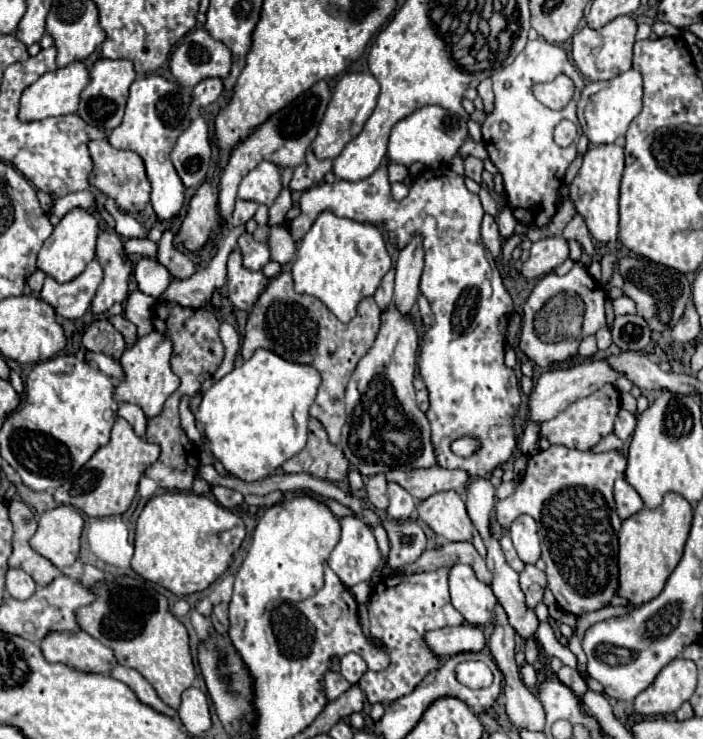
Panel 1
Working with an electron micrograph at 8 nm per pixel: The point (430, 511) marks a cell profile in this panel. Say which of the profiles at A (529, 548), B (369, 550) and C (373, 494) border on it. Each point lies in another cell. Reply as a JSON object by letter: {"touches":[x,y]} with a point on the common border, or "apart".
{"A":"apart","B":"apart","C":"apart"}

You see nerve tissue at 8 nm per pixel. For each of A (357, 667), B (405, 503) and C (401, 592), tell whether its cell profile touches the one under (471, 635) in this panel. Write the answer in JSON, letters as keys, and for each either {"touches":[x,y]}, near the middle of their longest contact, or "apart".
{"A":"apart","B":"apart","C":{"touches":[437,629]}}

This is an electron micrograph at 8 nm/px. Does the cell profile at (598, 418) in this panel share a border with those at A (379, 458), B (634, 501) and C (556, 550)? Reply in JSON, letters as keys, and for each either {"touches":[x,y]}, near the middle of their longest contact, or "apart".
{"A":"apart","B":"apart","C":{"touches":[572,447]}}

